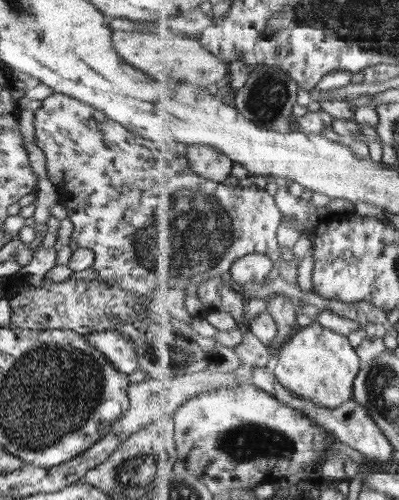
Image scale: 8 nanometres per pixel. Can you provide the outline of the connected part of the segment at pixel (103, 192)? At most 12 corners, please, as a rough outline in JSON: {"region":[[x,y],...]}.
{"region":[[52,92],[34,143],[96,278],[142,296],[242,256],[284,216]]}

